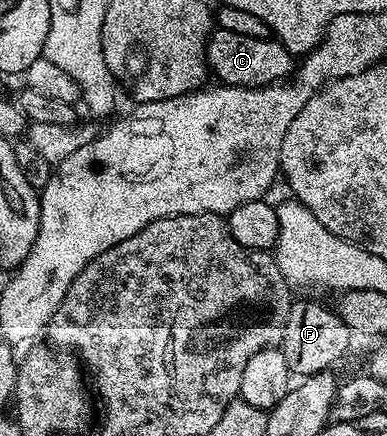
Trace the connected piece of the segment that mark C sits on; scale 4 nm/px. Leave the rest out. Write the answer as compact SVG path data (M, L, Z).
M217 28L205 45L205 65L214 79L226 86L274 86L294 73L295 58L283 43L272 37L242 36Z

